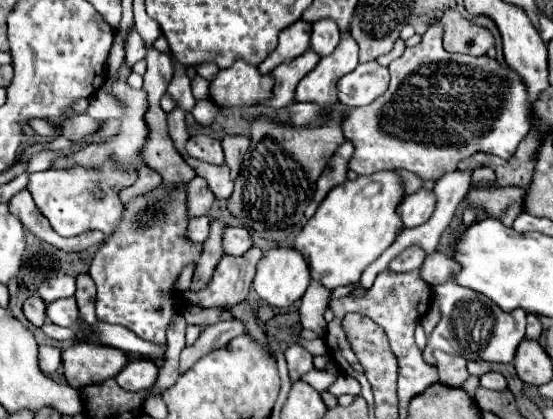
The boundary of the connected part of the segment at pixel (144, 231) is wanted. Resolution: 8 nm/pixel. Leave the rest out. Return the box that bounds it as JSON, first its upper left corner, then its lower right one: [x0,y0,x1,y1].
[90,183,202,345]

